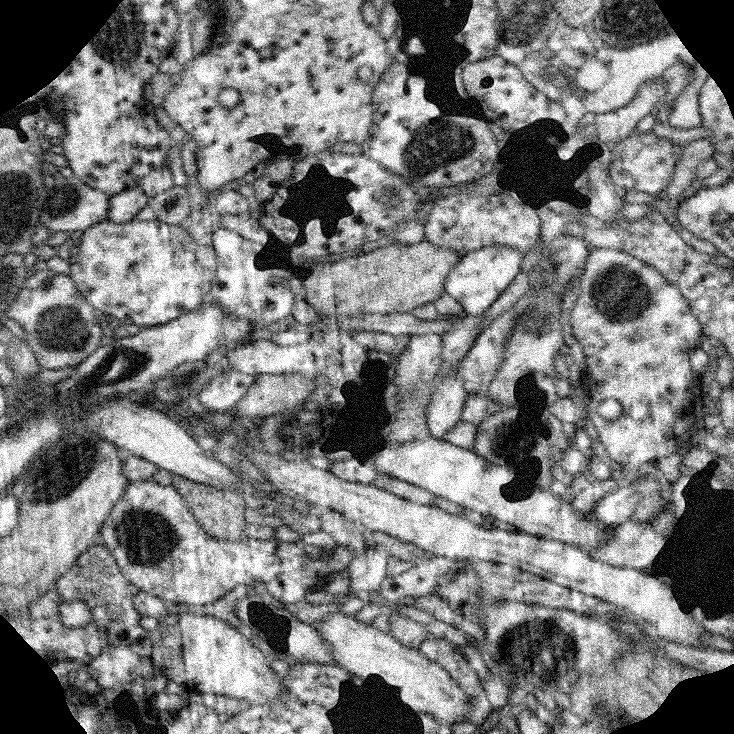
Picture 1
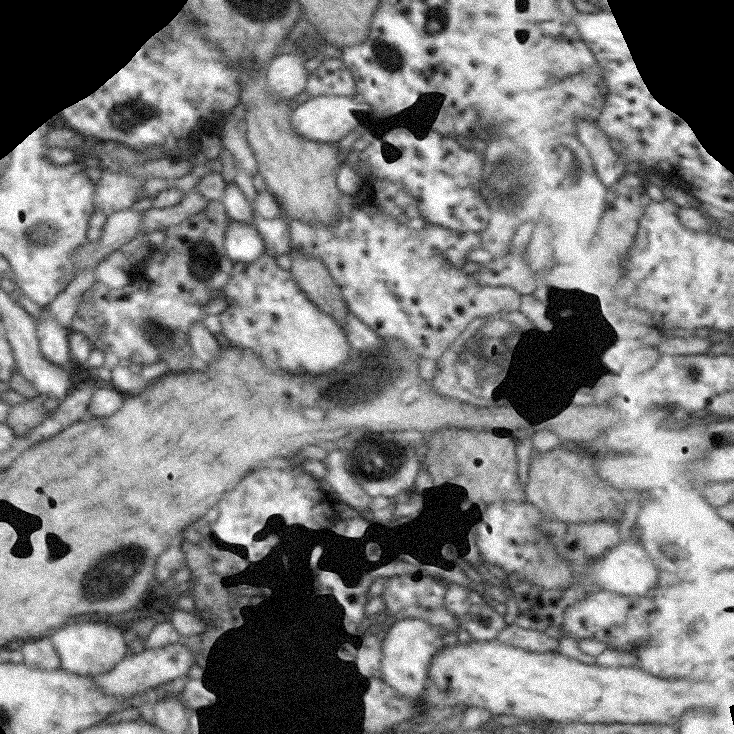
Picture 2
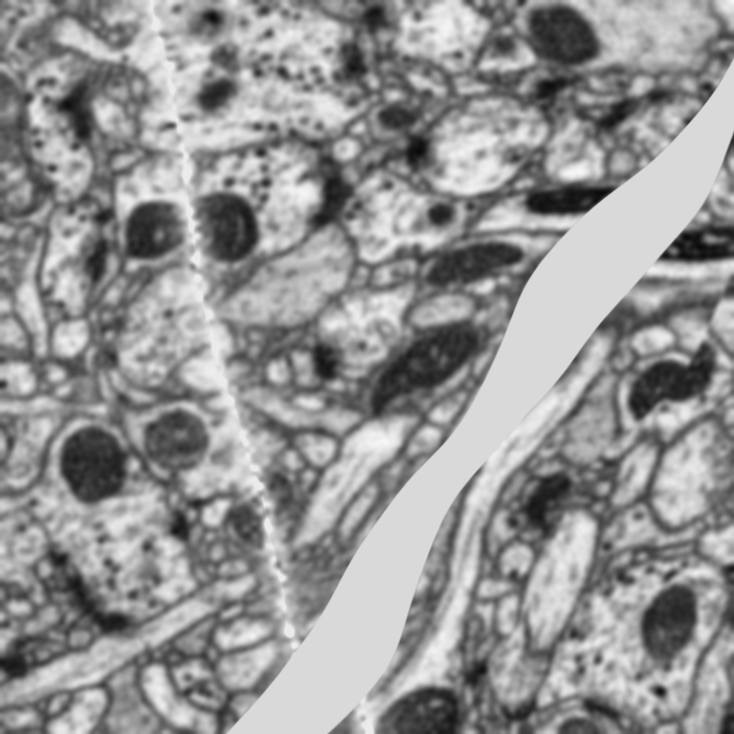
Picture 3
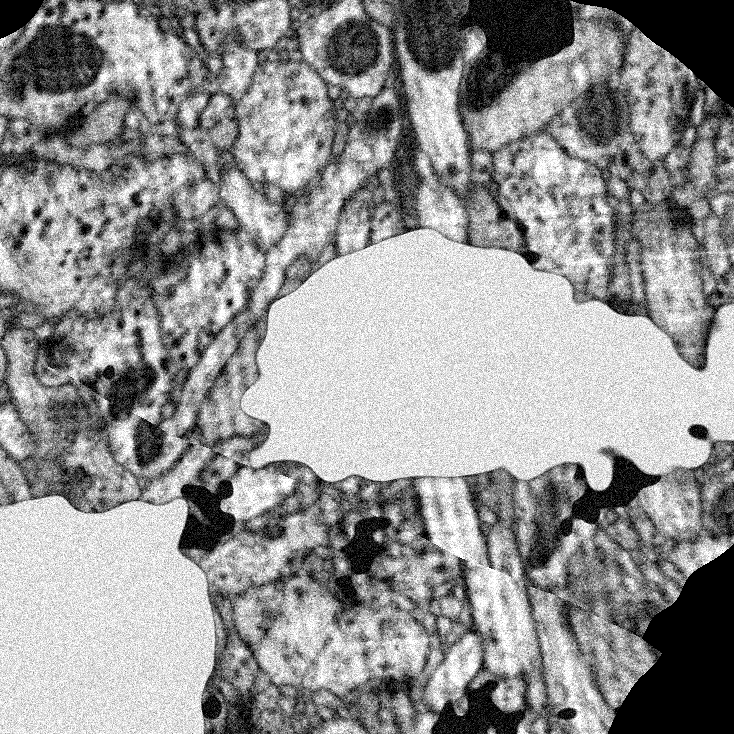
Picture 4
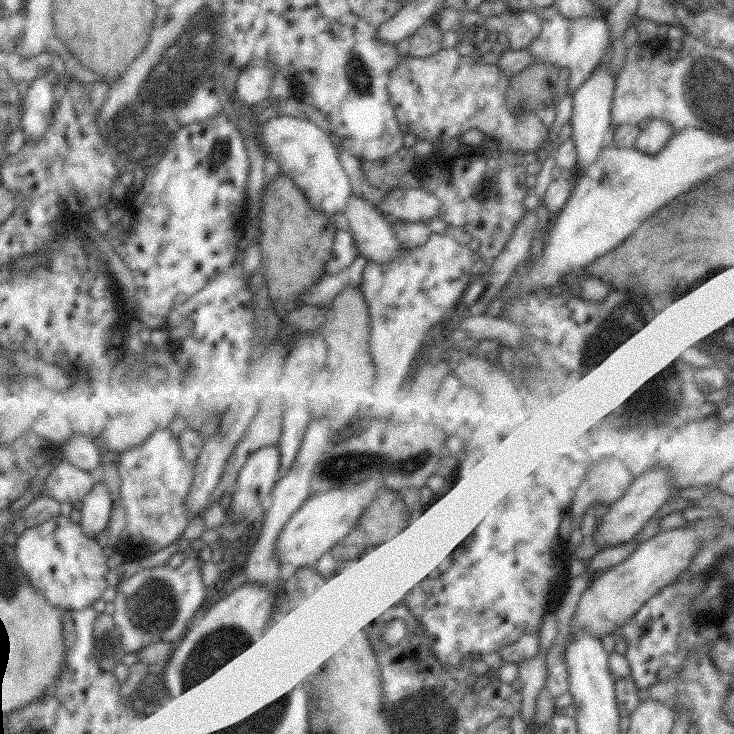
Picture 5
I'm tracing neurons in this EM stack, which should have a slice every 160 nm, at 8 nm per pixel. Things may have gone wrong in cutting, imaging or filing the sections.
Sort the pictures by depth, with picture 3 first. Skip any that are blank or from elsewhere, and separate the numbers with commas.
3, 1, 4, 5, 2

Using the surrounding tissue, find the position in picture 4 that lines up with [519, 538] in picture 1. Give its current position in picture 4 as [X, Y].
[494, 537]

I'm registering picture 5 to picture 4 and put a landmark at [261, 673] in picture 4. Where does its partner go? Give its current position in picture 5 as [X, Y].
[440, 41]

